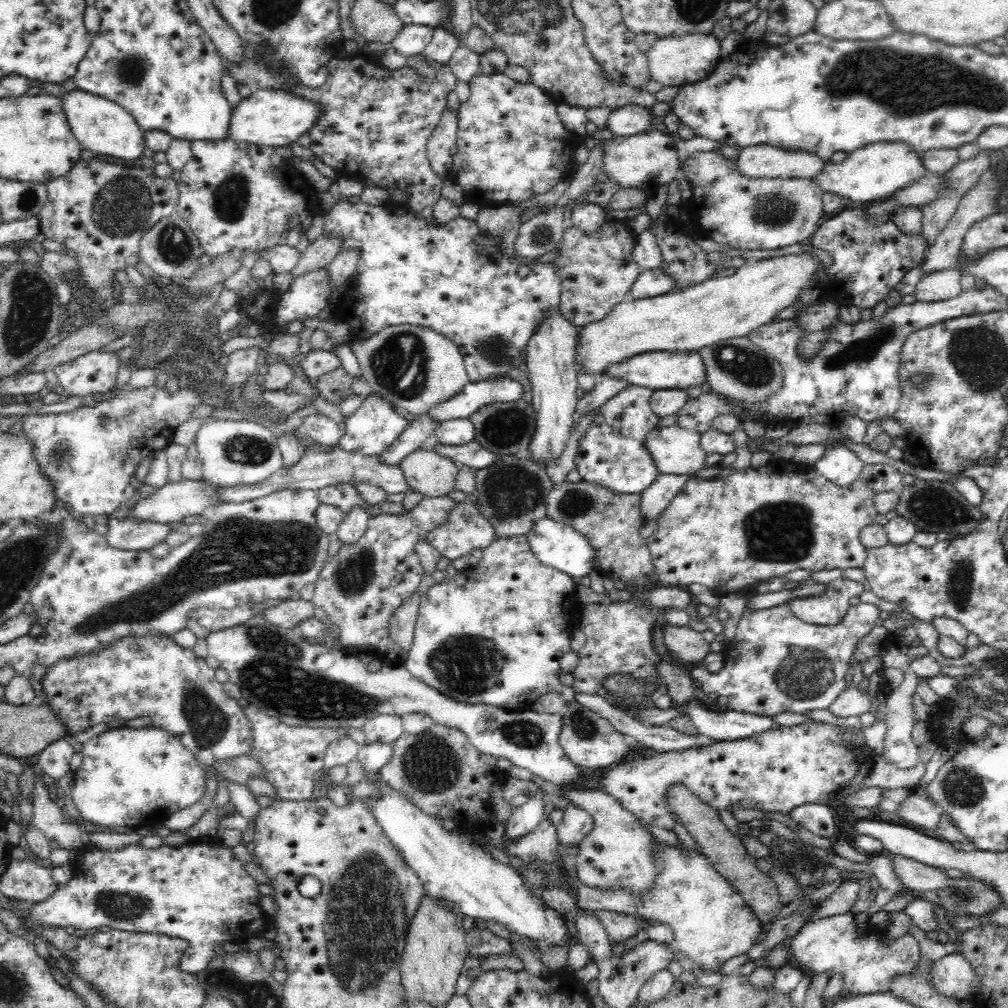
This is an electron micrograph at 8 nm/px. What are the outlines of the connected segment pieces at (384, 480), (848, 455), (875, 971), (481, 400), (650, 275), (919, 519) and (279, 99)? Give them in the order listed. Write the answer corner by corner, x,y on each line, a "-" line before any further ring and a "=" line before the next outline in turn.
336,446
329,450
320,451
308,449
295,465
291,467
282,466
271,477
256,484
219,487
219,497
224,503
241,503
286,489
316,491
330,485
350,484
355,486
356,483
380,488
386,495
405,493
408,490
404,473
402,473
399,465
384,464
379,456
364,456
358,452
346,452
=
844,446
825,449
824,454
815,462
813,468
830,482
848,488
860,478
864,463
853,451
=
852,913
808,920
787,942
787,947
800,962
802,969
809,970
813,975
842,974
842,995
886,992
892,976
910,974
921,956
919,942
910,933
894,939
889,945
884,945
882,941
882,930
876,931
867,926
862,934
856,935
=
507,377
468,382
455,397
433,406
428,413
439,424
444,420
468,418
470,413
486,404
524,399
525,393
520,382
=
659,268
645,270
636,276
636,280
630,286
627,300
640,300
643,298
654,298
668,293
672,290
672,279
=
915,478
911,484
902,485
895,508
897,516
914,523
917,531
947,532
946,541
963,538
975,531
980,524
982,511
980,507
970,504
954,487
953,484
940,480
922,480
=
258,89
232,108
227,139
254,146
289,146
316,123
319,107
280,89

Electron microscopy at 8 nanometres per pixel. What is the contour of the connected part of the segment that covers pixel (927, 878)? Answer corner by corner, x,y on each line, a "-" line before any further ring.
896,855
890,857
894,862
894,872
902,880
904,888
938,892
940,889
947,889
951,880
954,879
939,868
921,864
910,858

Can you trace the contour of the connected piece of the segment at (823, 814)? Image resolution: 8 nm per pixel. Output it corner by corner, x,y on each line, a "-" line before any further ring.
804,803
788,812
788,816
802,828
824,838
829,839
837,832
831,805

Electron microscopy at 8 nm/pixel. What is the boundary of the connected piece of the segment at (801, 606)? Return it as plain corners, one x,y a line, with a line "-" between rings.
846,578
833,579
818,596
798,597
789,601
789,610
800,621
817,626
835,626
847,614
850,599
865,592
862,583

